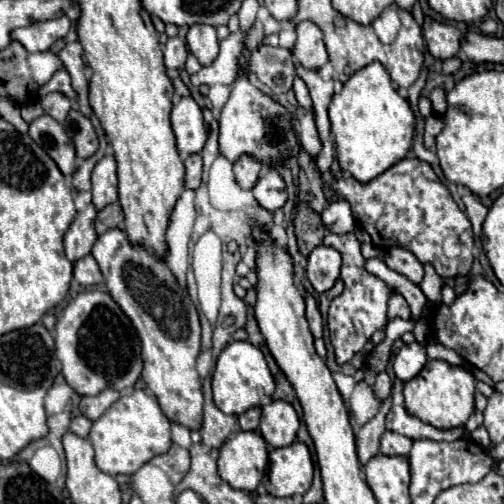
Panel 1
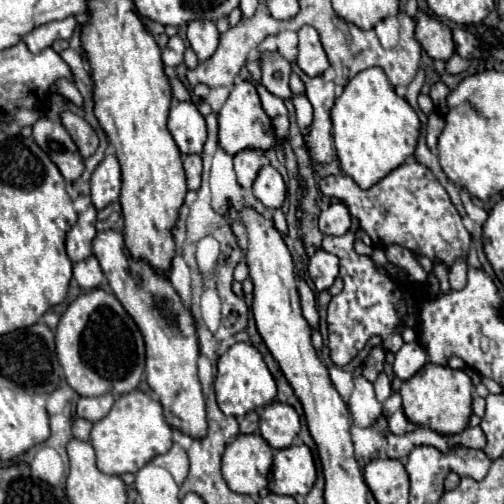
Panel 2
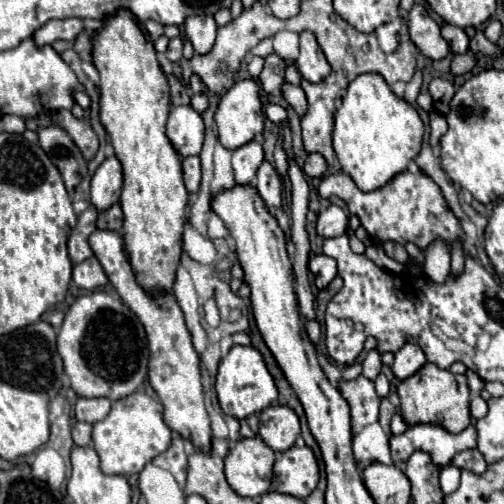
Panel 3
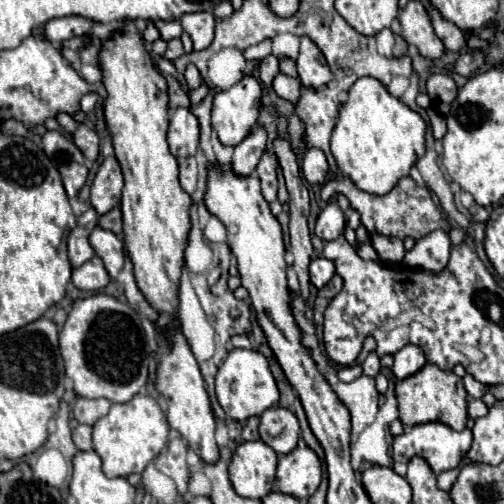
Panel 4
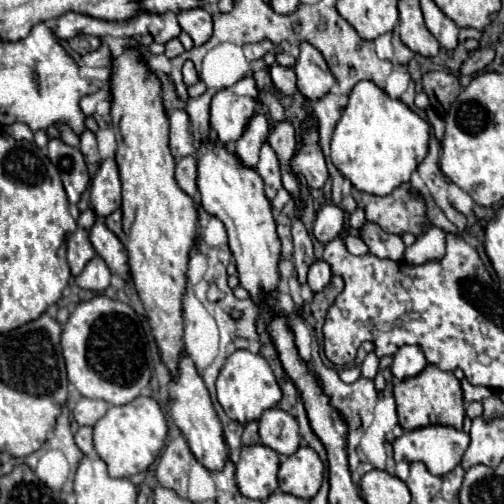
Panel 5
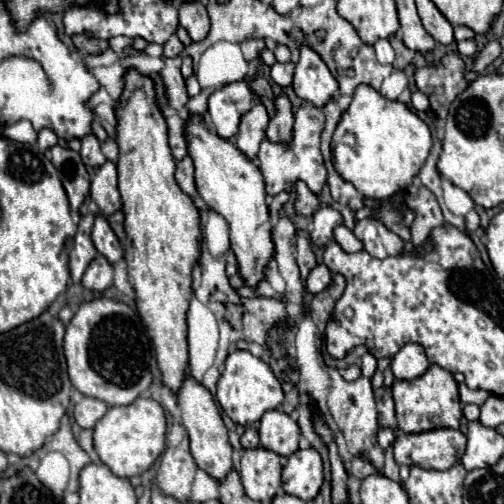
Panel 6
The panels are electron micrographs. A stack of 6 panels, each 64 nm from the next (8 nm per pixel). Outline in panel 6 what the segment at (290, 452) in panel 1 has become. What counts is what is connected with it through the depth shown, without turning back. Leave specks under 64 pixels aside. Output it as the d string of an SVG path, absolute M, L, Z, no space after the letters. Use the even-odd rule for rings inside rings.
M314 448L298 450L290 458L286 458L282 470L282 488L300 498L314 500L322 486L322 458Z

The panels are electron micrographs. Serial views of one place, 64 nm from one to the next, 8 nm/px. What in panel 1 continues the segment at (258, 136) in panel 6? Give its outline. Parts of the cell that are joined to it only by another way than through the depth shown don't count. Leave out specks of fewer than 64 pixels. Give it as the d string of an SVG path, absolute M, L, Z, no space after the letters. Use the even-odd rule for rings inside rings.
M240 156L240 158L234 162L236 182L238 182L242 188L246 188L246 190L250 190L250 188L256 184L256 180L258 180L258 176L260 176L260 170L262 170L262 164L260 164L256 158L252 158L252 156Z

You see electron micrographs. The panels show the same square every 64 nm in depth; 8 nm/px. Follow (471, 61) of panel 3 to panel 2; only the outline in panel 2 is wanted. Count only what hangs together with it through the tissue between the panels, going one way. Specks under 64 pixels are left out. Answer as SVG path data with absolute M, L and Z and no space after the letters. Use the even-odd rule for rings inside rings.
M454 54L454 56L446 62L446 72L450 72L450 74L460 74L460 72L464 72L468 66L470 66L470 60L468 60L468 58L460 58L458 54Z

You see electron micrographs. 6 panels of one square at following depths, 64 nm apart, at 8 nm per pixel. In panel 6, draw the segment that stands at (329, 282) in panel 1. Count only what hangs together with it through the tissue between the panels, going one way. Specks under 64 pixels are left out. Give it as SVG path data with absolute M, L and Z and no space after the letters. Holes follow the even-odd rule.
M318 264L318 266L310 272L310 276L308 276L308 280L306 280L306 290L308 290L310 294L318 294L318 292L322 292L324 288L328 288L330 282L332 282L330 270L328 270L324 264Z

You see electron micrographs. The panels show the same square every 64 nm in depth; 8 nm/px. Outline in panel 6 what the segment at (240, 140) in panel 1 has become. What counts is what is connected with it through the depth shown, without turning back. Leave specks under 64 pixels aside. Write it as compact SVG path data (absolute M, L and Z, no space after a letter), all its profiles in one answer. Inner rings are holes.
M232 82L216 90L208 98L208 116L222 138L232 138L238 132L240 116L252 106L252 92L246 82Z

